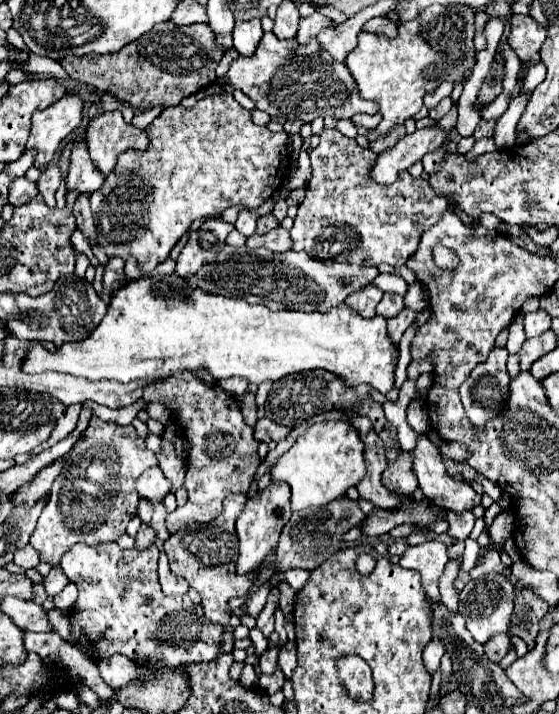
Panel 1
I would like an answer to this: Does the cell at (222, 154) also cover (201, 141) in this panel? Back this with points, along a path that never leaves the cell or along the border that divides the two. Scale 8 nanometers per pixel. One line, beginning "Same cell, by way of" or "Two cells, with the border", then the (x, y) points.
Same cell, by way of (214, 148)

